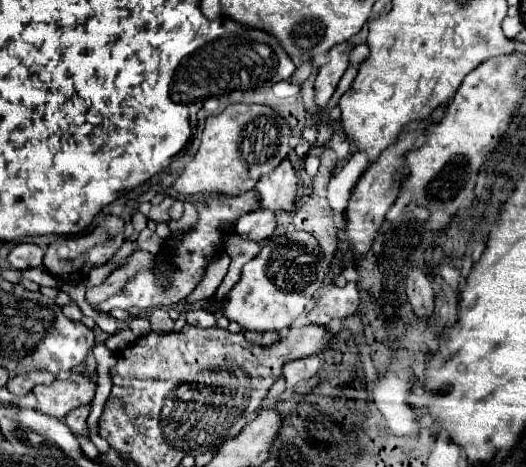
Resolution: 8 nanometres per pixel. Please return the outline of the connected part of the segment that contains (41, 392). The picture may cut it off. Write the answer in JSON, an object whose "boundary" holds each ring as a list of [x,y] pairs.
{"boundary":[[[71,373],[67,379],[57,379],[51,385],[35,385],[37,409],[51,417],[65,417],[71,409],[87,405],[95,397],[95,383],[85,375]]]}

